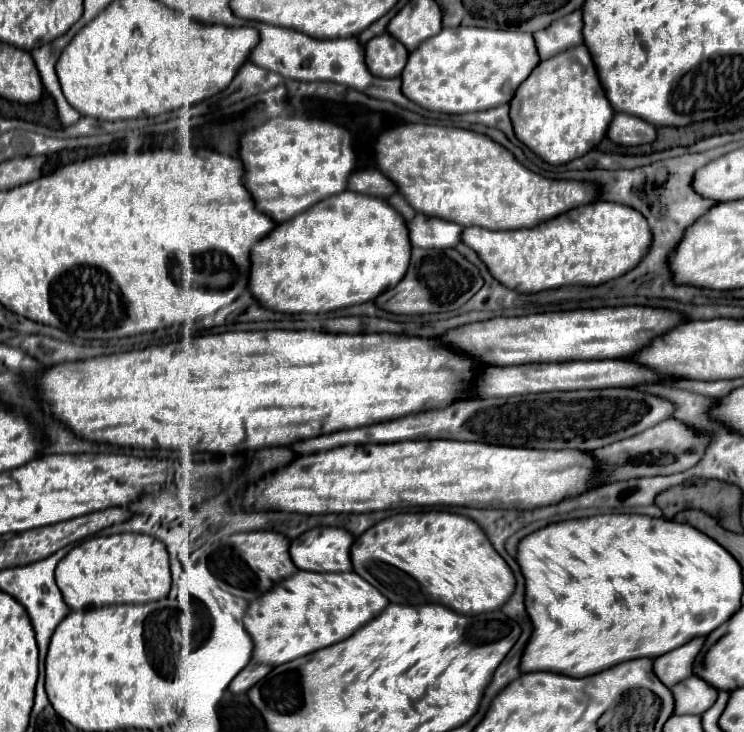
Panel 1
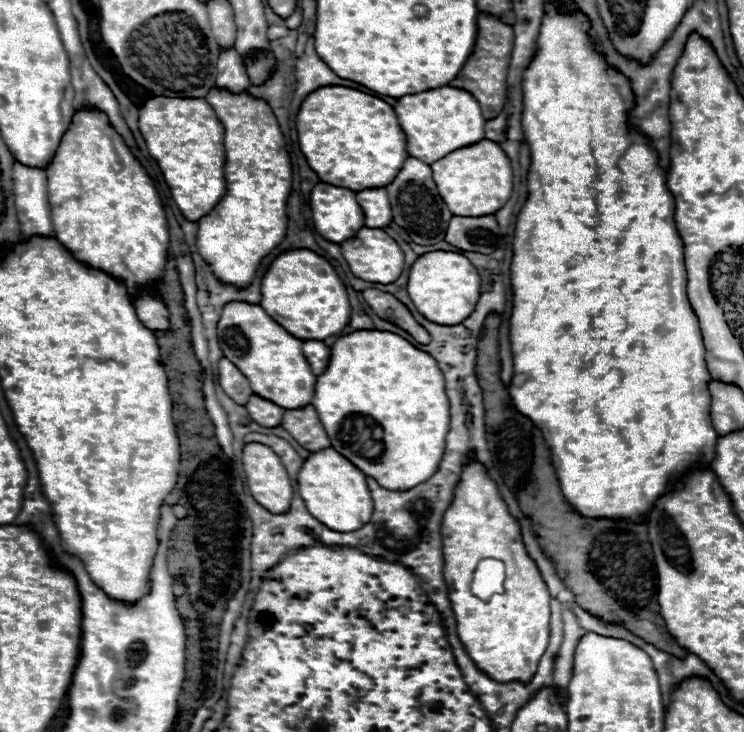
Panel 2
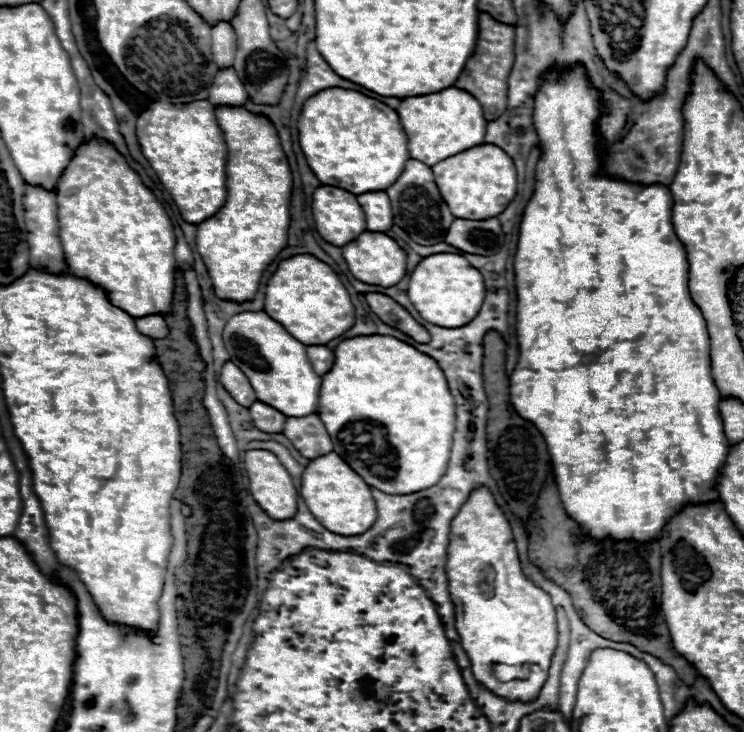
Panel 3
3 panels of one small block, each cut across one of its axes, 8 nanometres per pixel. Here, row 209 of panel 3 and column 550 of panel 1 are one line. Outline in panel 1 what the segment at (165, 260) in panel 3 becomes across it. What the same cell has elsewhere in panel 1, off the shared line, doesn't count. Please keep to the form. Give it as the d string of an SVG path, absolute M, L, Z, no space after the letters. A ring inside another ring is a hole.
M580 44L576 48L568 48L548 60L542 60L534 68L532 76L528 76L528 80L524 80L524 84L520 84L520 88L516 90L516 96L510 102L510 118L512 118L518 140L522 140L544 162L550 162L550 164L566 164L566 162L590 152L606 136L612 116L614 116L614 108L606 98L606 92L598 78L598 70L584 44Z

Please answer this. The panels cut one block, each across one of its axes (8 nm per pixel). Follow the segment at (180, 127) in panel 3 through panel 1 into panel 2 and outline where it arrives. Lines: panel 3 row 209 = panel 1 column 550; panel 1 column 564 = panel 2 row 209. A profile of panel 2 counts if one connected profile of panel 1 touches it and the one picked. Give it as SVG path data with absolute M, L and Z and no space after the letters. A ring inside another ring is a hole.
M156 96L146 100L140 108L138 126L146 140L148 152L156 158L184 218L200 220L206 216L226 192L224 130L212 106L206 100L196 98L174 100L168 96Z

